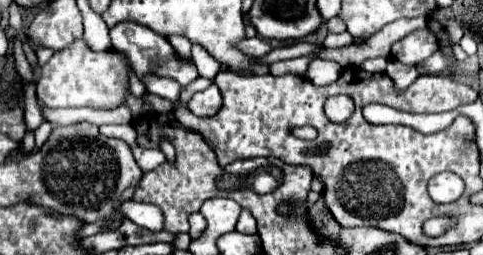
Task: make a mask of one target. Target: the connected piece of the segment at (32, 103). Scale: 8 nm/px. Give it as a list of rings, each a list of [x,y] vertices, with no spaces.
[[[33,84],[25,85],[25,124],[27,130],[35,130],[45,122],[45,116],[39,110],[35,95],[36,86]]]

